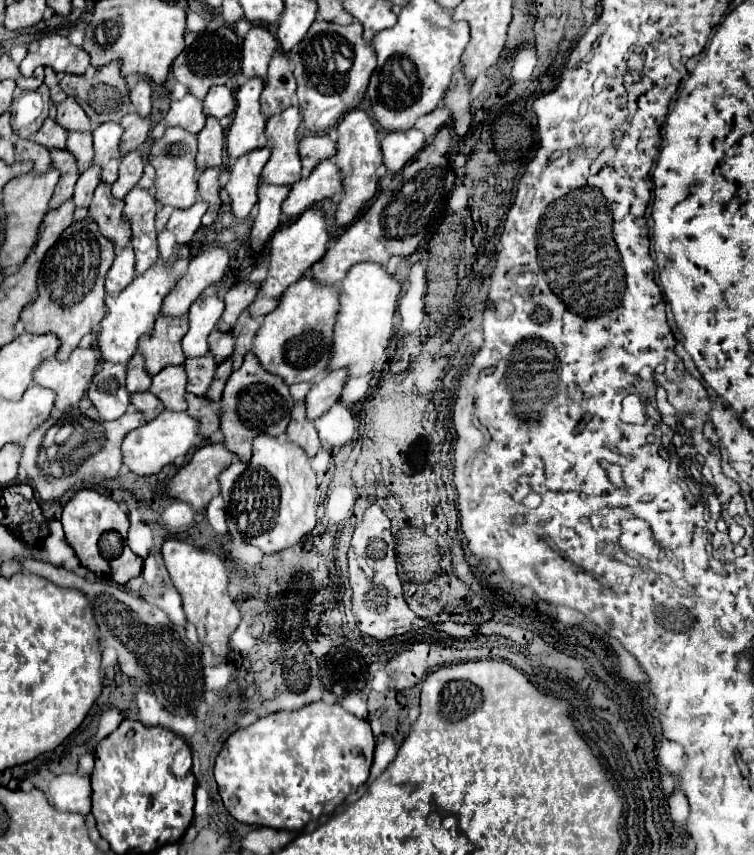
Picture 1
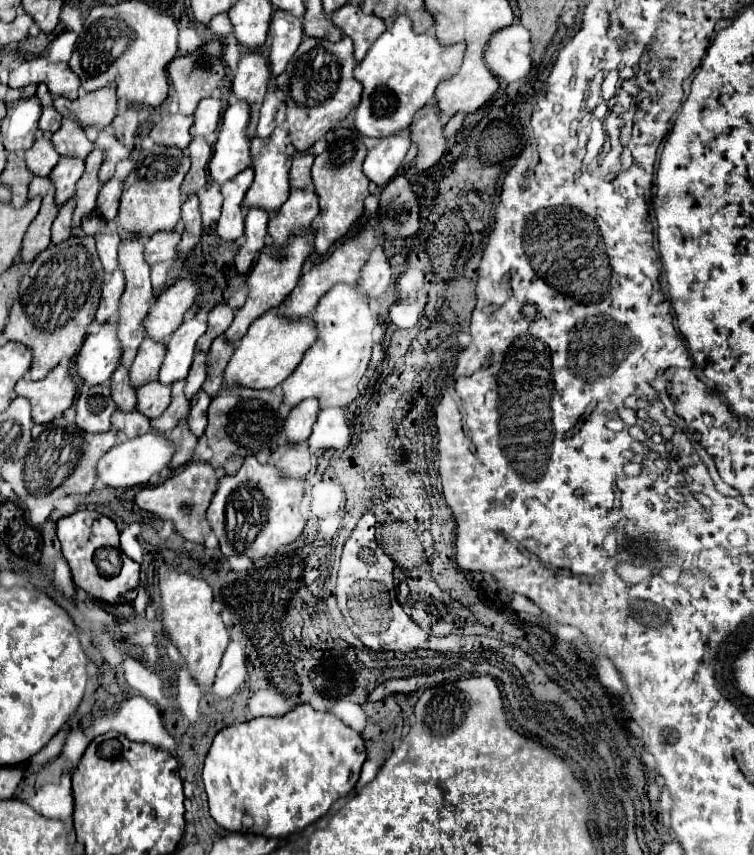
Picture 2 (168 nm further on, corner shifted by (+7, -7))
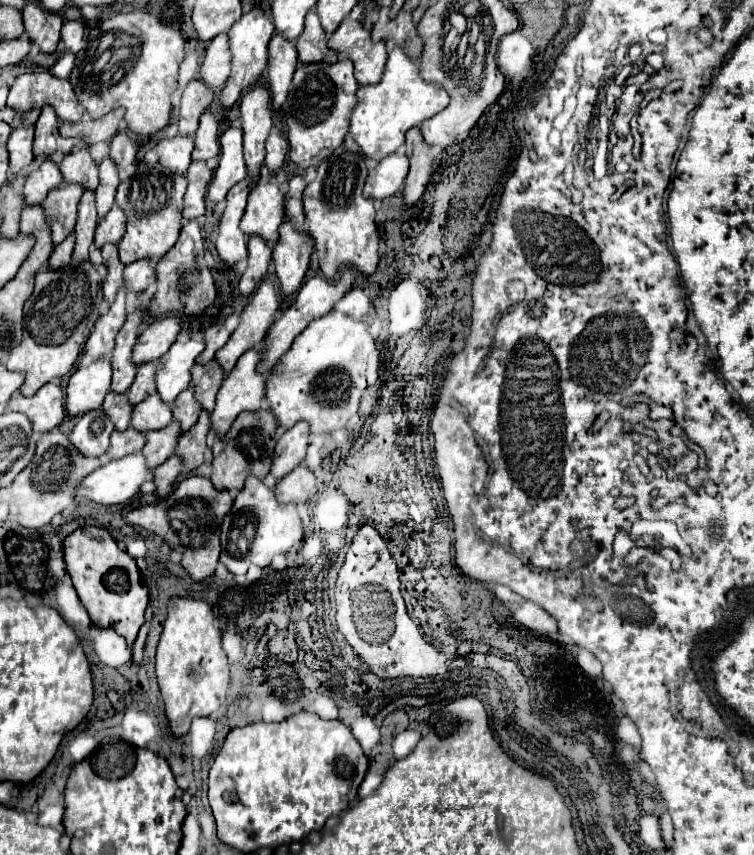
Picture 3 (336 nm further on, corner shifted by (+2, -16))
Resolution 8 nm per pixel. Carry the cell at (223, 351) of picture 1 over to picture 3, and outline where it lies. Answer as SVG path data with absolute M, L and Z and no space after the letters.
M186 388L184 392L178 394L178 398L174 400L172 414L174 414L174 420L180 424L180 434L188 432L196 424L200 412L202 412L202 406L194 400L192 388Z

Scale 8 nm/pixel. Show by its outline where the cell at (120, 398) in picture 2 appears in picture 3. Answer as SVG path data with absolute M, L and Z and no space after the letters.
M110 392L110 394L104 398L102 410L104 410L106 416L114 422L114 428L116 428L118 432L122 432L124 428L128 428L132 406L130 406L130 402L126 400L126 394L114 396L114 394Z

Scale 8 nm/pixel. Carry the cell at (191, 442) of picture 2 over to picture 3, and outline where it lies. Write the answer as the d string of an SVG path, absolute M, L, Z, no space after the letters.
M170 456L164 464L154 468L154 484L158 498L164 498L174 490L174 482L182 470L182 460L178 456Z

